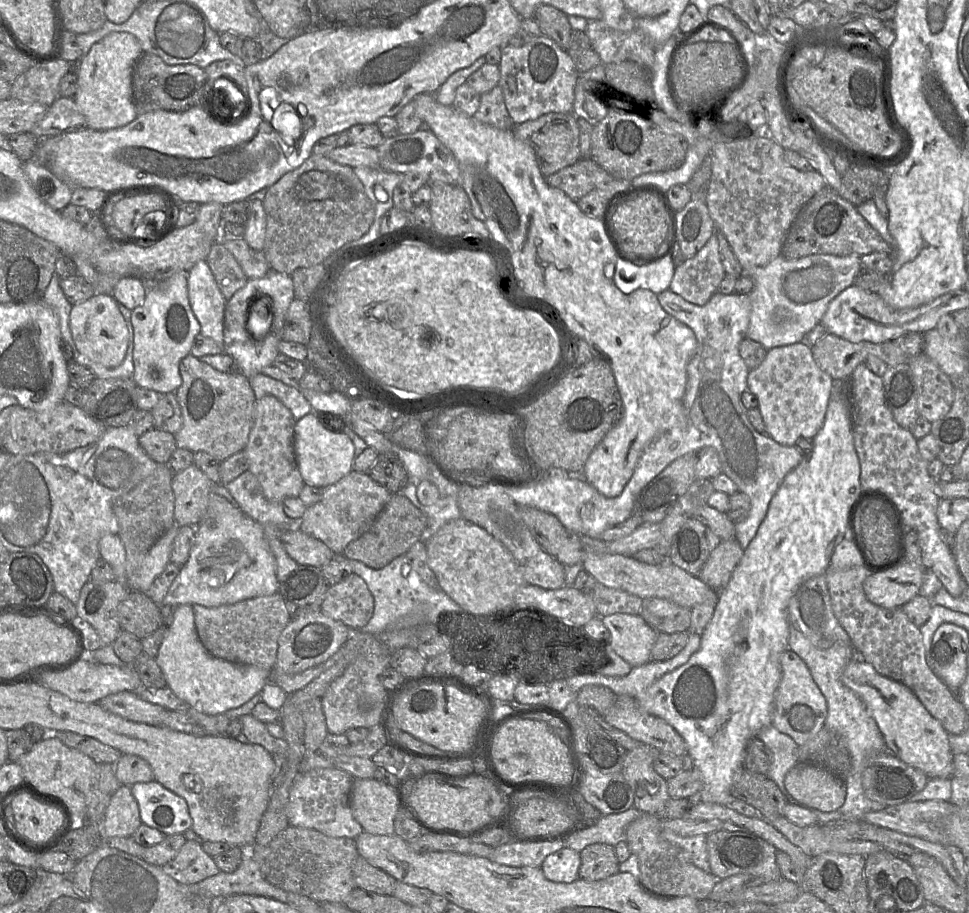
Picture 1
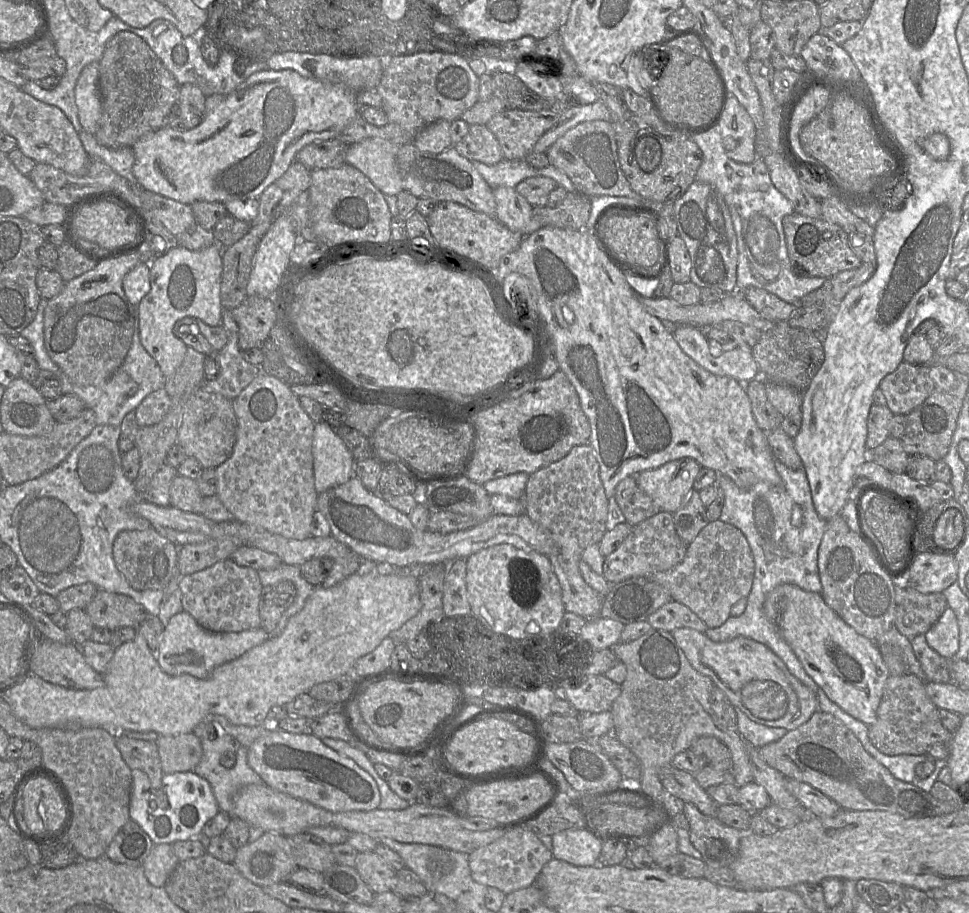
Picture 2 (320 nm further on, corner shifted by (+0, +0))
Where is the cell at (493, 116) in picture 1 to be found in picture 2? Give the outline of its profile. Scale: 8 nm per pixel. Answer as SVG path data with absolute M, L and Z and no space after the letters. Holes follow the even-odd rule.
M482 124L470 125L469 132L455 145L470 161L494 165L503 159L500 144L494 134Z

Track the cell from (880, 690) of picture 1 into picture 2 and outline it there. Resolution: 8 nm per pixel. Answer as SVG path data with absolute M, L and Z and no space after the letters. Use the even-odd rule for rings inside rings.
M782 584L773 589L765 600L763 610L766 618L777 628L782 638L793 650L806 673L828 698L867 726L874 724L886 681L890 677L878 645L858 634L840 618L825 603L821 593L808 592L794 584Z

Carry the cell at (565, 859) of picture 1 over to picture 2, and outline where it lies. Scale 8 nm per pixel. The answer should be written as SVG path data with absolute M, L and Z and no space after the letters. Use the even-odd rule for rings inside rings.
M567 829L552 836L553 858L579 867L597 864L603 842L588 829Z

